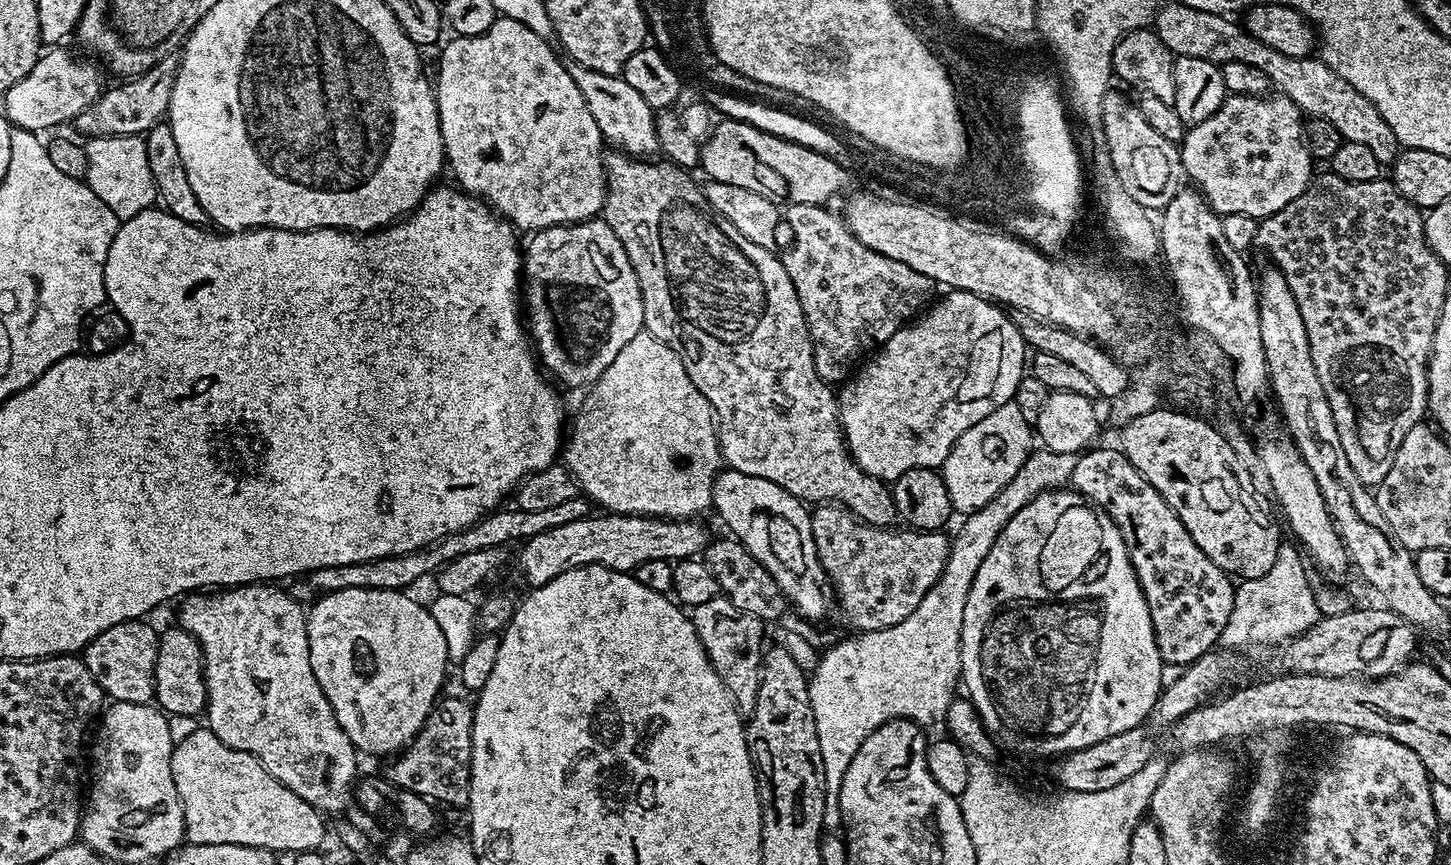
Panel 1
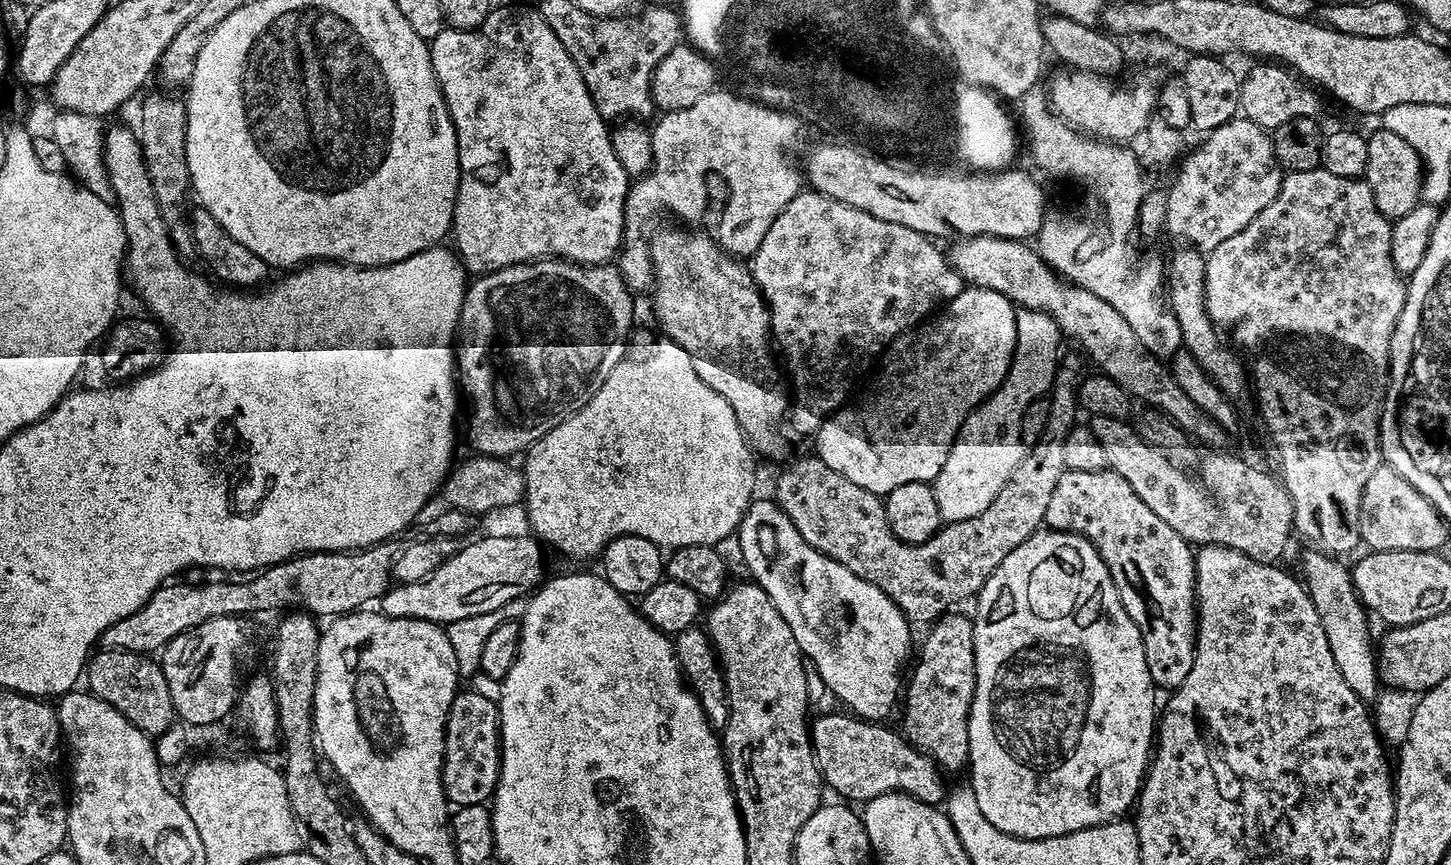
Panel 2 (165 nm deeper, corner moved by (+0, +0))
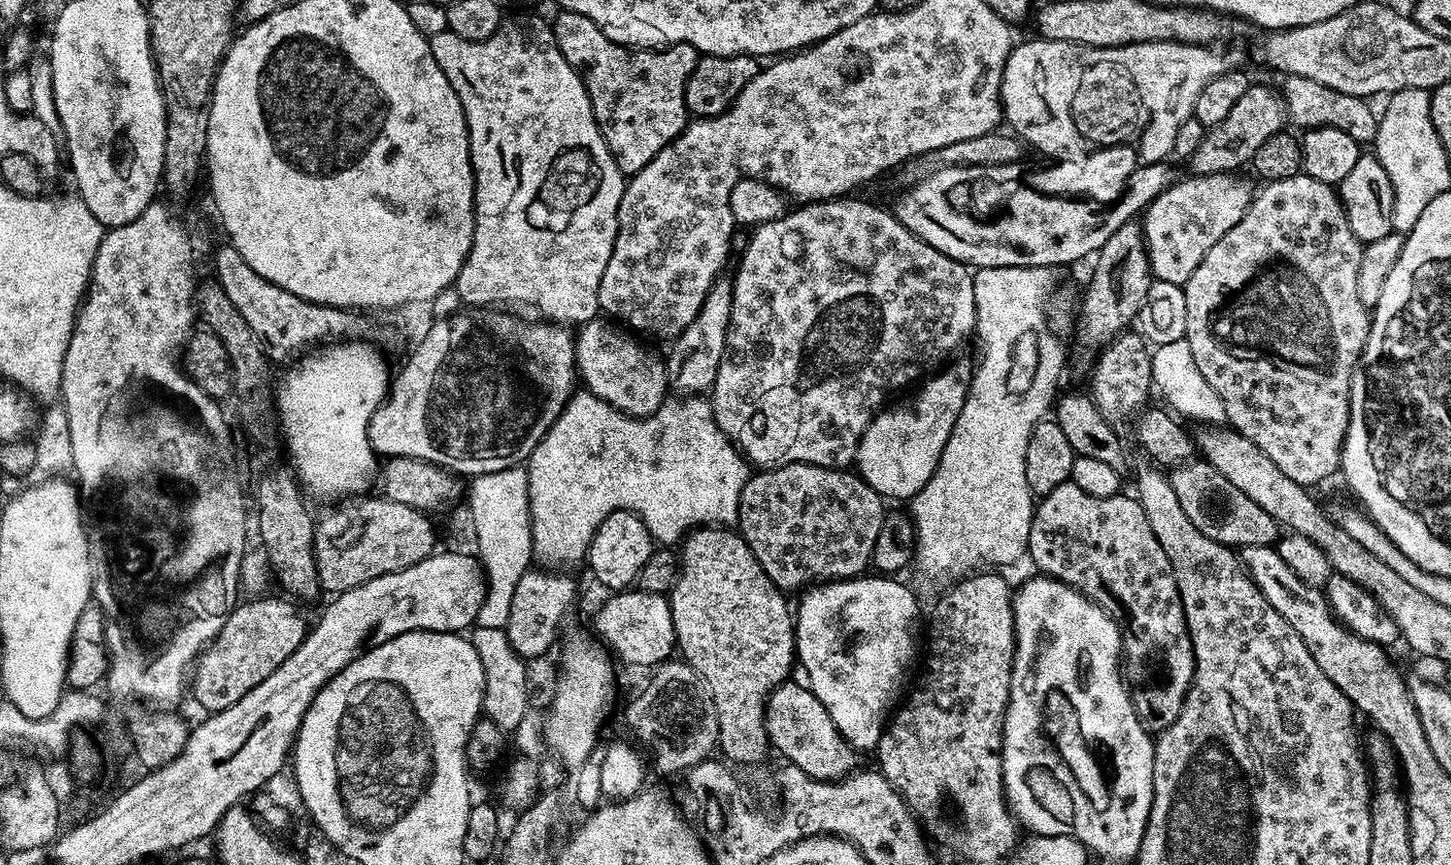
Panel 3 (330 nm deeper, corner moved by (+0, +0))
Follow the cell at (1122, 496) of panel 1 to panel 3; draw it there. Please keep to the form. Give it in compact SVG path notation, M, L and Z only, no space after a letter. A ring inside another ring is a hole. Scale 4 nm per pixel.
M1067 482L1058 486L1042 497L1035 505L1032 513L1032 525L1030 526L1030 538L1028 539L1027 559L1033 560L1037 564L1039 571L1045 576L1051 576L1053 580L1061 580L1063 584L1069 584L1070 587L1083 592L1088 599L1095 602L1099 608L1103 608L1109 613L1113 620L1123 622L1122 624L1122 656L1126 663L1123 665L1122 672L1126 677L1127 687L1130 689L1132 705L1136 708L1136 717L1140 719L1140 723L1148 729L1149 733L1159 734L1168 728L1174 722L1174 718L1178 718L1178 714L1184 705L1184 699L1188 693L1188 688L1192 684L1192 675L1196 669L1196 659L1192 653L1192 639L1188 633L1186 626L1186 618L1184 617L1184 607L1182 606L1182 598L1180 591L1176 585L1176 579L1172 573L1170 566L1170 558L1166 558L1166 550L1162 550L1162 546L1158 546L1158 538L1154 538L1154 530L1150 530L1150 522L1146 518L1146 514L1142 510L1140 501L1131 495L1117 494L1112 497L1094 497L1093 494L1086 494L1086 491L1074 483Z

